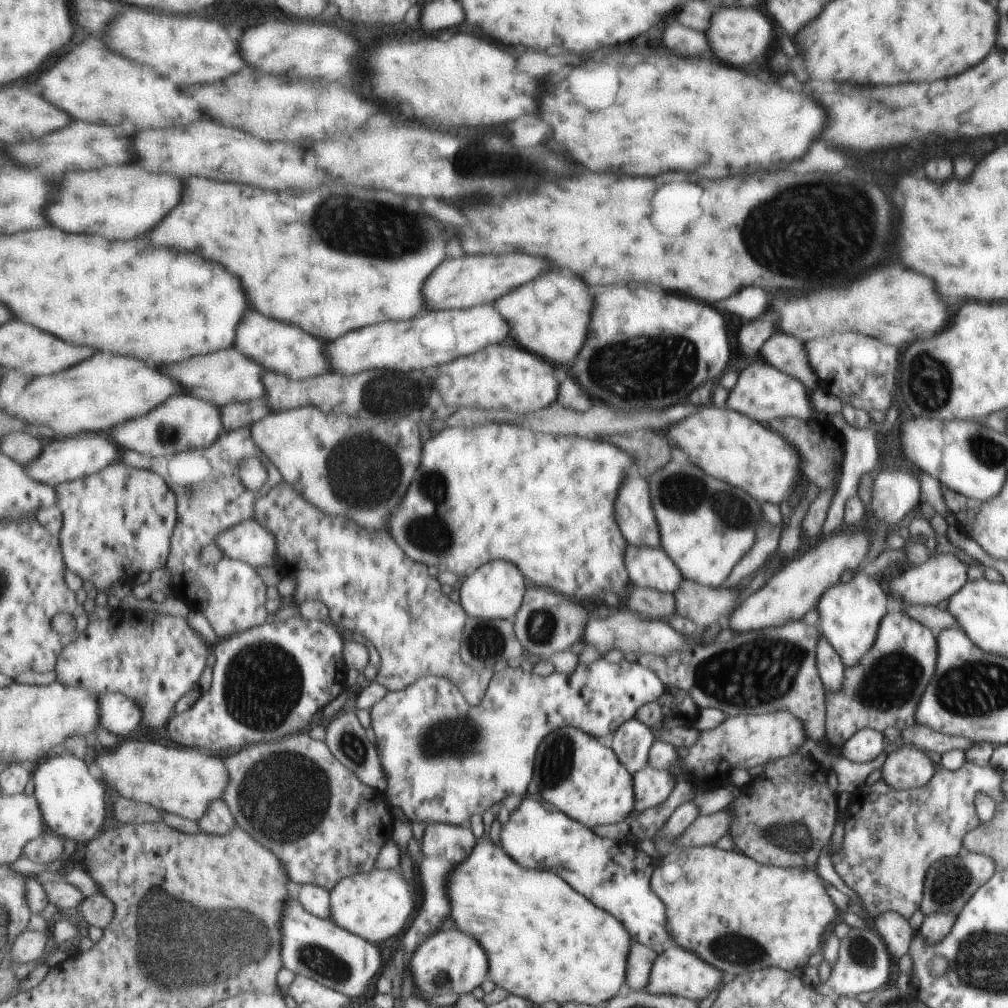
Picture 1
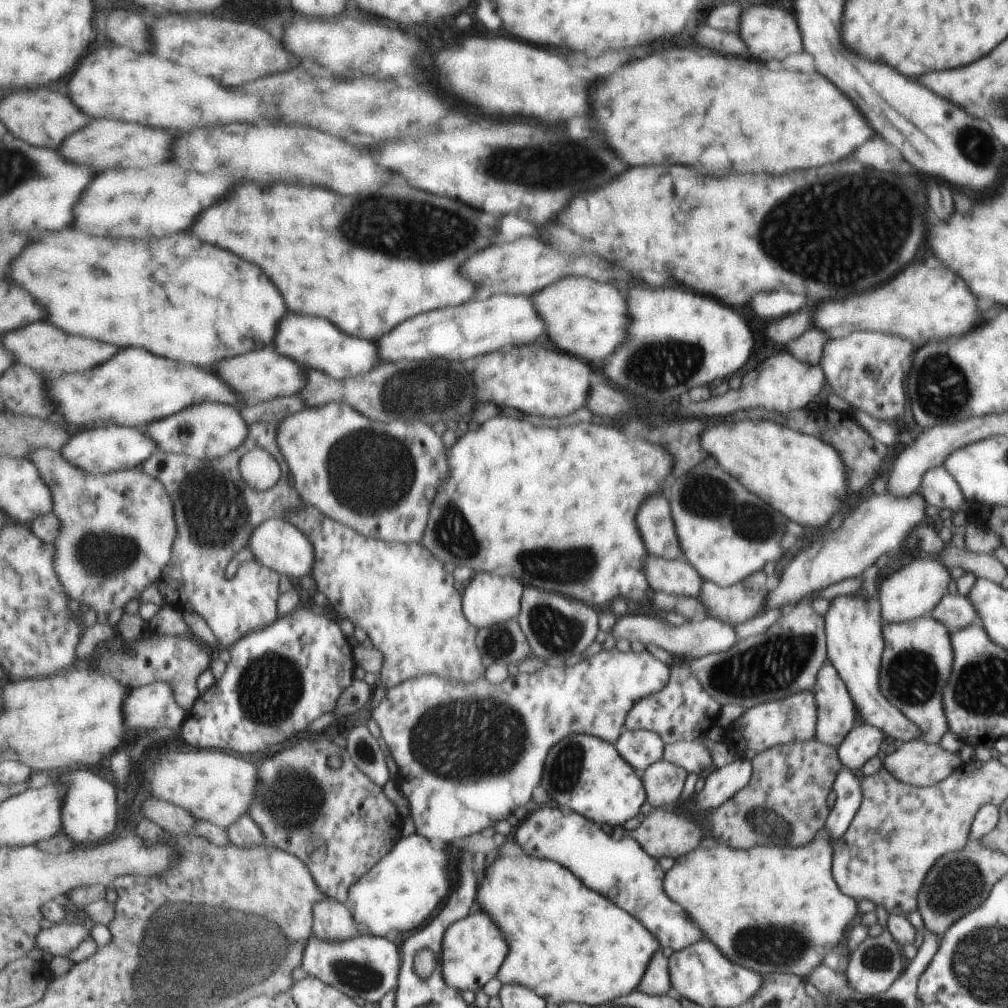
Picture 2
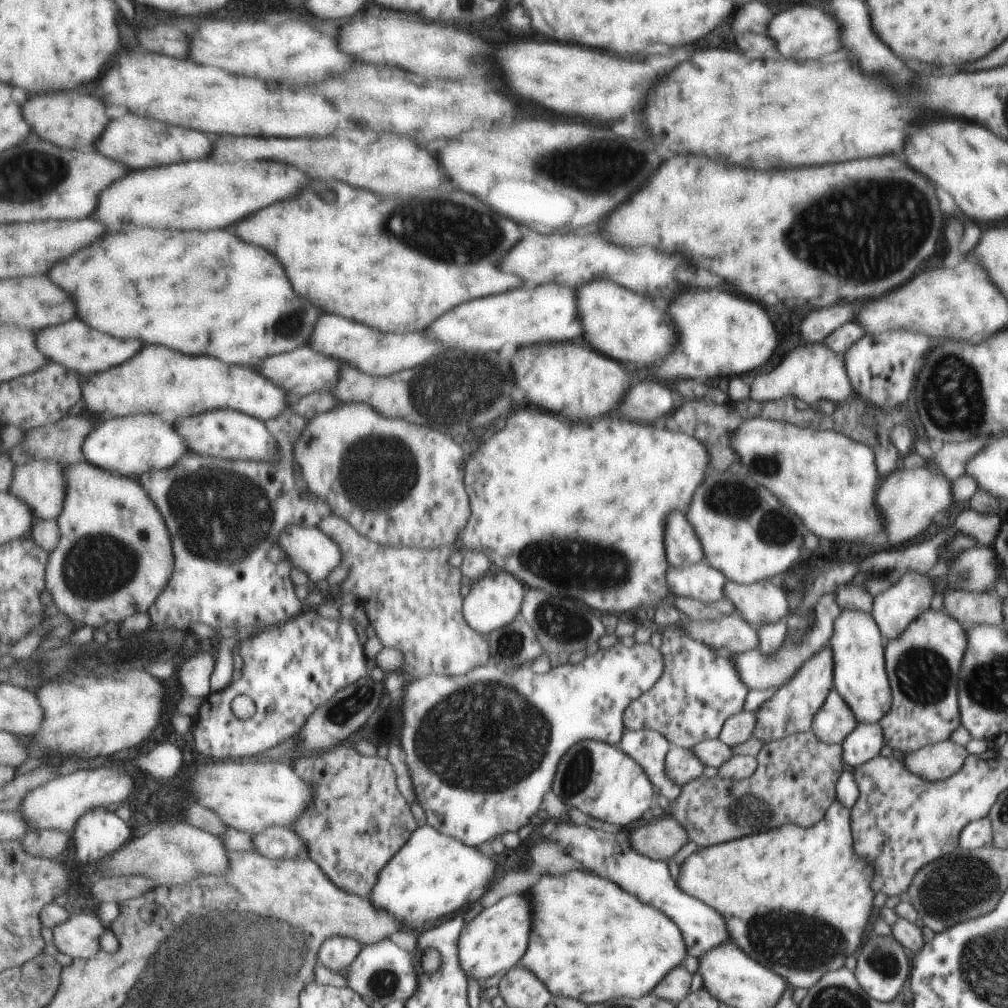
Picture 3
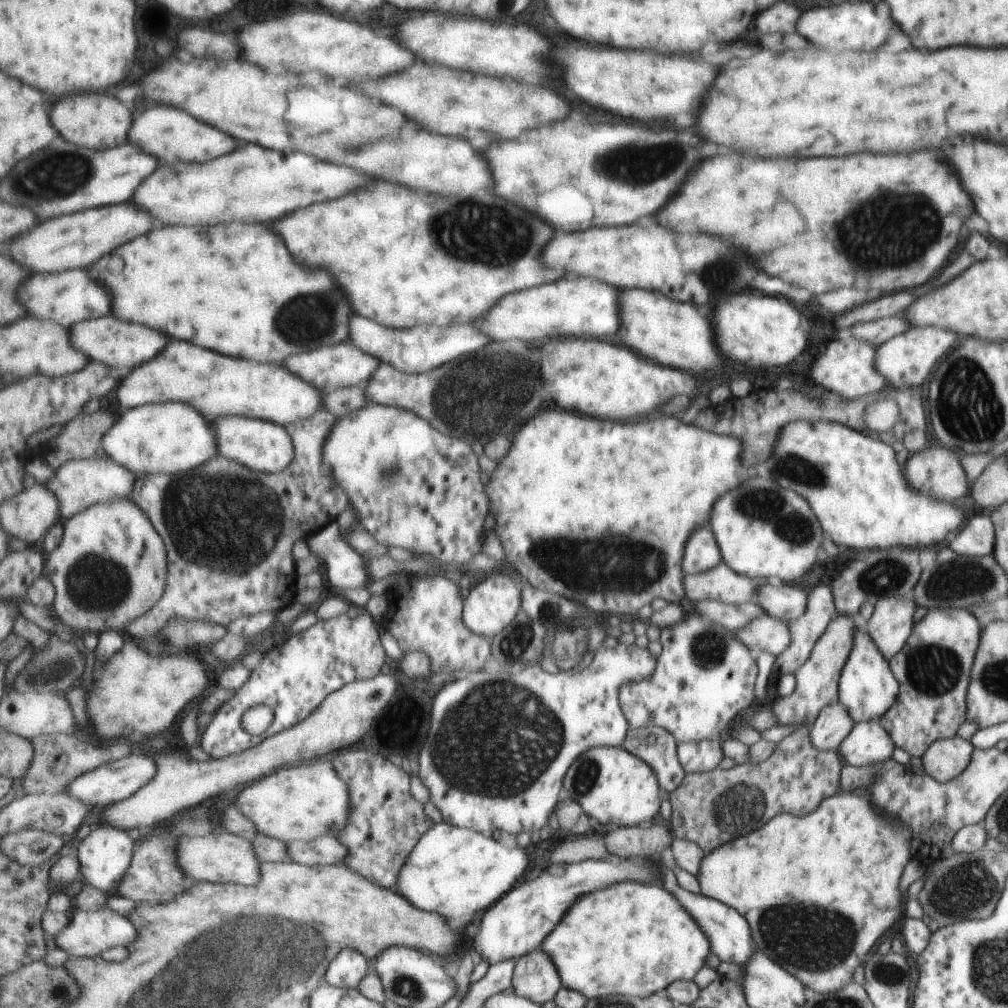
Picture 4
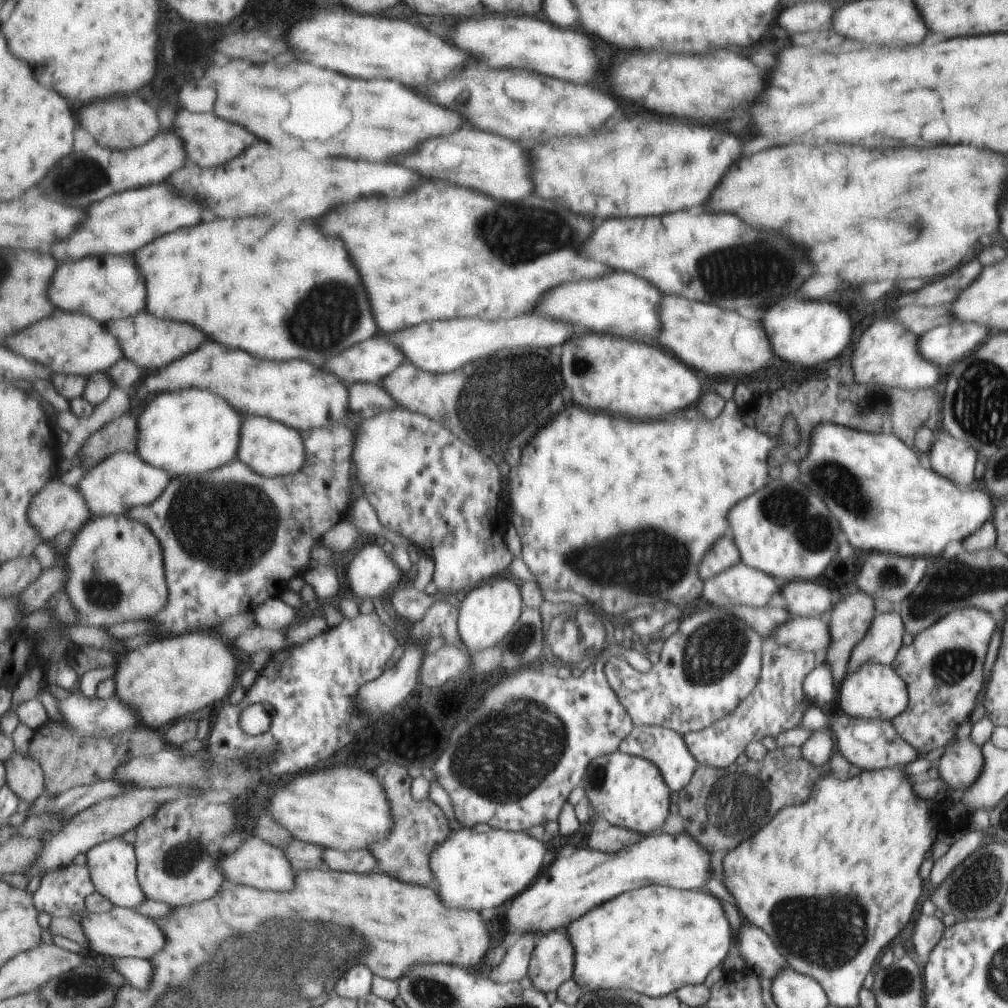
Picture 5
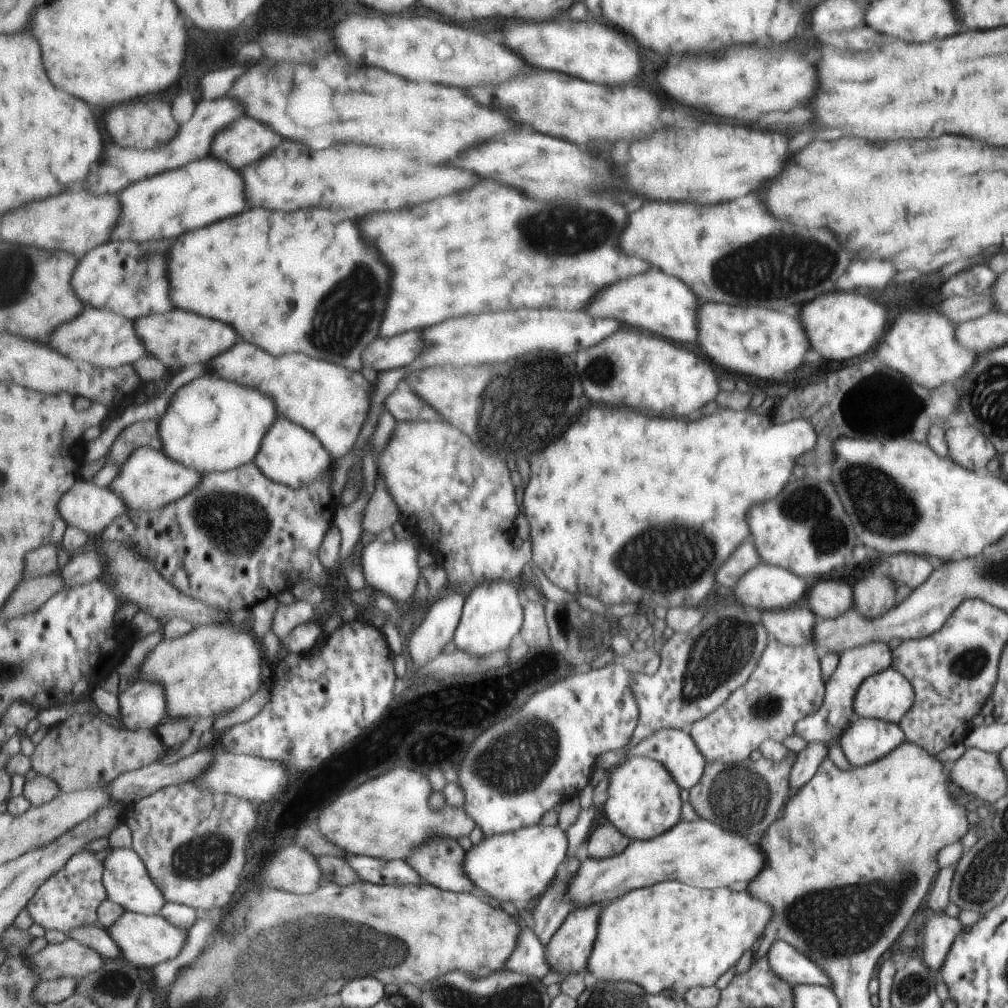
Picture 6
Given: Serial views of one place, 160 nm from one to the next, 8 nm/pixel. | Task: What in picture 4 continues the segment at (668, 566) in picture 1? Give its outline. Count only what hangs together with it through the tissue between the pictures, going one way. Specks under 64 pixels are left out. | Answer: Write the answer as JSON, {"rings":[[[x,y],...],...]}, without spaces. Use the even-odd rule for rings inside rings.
{"rings":[[[725,563],[683,578],[684,596],[694,602],[715,599],[732,605],[757,602],[754,590],[767,580],[752,579],[735,574]]]}

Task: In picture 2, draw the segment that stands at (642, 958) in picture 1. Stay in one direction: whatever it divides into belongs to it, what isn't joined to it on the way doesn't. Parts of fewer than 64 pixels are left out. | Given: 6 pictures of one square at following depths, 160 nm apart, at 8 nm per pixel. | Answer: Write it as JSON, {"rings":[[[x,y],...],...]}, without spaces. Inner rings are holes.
{"rings":[[[659,952],[652,958],[638,989],[642,994],[653,996],[671,993],[672,976],[669,975],[667,957]]]}

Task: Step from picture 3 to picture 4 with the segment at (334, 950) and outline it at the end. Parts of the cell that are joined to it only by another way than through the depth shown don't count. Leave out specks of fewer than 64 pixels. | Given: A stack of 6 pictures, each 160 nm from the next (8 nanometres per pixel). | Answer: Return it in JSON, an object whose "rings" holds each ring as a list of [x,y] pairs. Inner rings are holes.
{"rings":[[[347,948],[329,963],[326,982],[337,988],[357,989],[370,972],[370,960],[356,948]]]}

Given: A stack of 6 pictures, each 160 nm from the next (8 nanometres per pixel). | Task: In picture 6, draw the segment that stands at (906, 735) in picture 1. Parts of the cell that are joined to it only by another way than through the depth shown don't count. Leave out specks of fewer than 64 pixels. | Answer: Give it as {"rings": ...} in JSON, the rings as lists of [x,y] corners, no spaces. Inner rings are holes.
{"rings":[[[890,666],[872,674],[871,677],[864,678],[857,687],[851,708],[855,714],[855,718],[869,717],[879,719],[885,722],[897,723],[899,719],[911,708],[914,699],[914,692],[908,680],[905,680],[898,671],[893,670]]]}

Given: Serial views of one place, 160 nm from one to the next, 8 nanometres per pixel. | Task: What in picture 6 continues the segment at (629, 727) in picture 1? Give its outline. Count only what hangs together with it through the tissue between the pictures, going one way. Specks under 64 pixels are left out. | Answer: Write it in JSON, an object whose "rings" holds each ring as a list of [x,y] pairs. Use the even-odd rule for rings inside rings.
{"rings":[[[661,729],[654,732],[651,737],[645,737],[636,742],[633,748],[625,745],[625,750],[621,750],[621,756],[625,756],[625,759],[627,757],[647,757],[660,762],[661,766],[664,766],[665,770],[676,778],[677,786],[680,786],[681,790],[683,788],[691,789],[700,780],[707,766],[707,760],[698,750],[693,738],[679,729]]]}

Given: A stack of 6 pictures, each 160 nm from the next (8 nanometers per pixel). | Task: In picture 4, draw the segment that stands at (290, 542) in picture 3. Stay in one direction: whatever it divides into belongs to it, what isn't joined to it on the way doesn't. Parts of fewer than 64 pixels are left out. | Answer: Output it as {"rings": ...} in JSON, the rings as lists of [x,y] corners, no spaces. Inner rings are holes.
{"rings":[[[338,522],[313,534],[311,538],[306,539],[306,544],[312,556],[317,556],[326,566],[326,575],[328,581],[337,591],[347,590],[347,588],[363,588],[367,581],[371,583],[367,576],[367,568],[363,558],[355,552],[355,549],[345,540],[338,528]]]}

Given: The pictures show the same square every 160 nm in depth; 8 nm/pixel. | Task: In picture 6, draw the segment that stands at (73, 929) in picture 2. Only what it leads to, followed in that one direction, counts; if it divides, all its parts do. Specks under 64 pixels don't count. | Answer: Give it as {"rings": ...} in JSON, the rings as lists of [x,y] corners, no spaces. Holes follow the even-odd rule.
{"rings":[[[133,911],[123,913],[109,928],[106,928],[111,938],[118,943],[123,960],[137,967],[151,968],[165,961],[176,959],[189,941],[185,930],[180,930],[169,924],[160,915],[146,915]]]}

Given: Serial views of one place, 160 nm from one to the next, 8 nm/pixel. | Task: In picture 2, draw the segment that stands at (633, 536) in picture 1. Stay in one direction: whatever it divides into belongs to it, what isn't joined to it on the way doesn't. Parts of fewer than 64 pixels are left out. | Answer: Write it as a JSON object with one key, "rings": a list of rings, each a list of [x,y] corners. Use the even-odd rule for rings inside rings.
{"rings":[[[653,493],[649,502],[641,506],[641,538],[647,554],[664,559],[681,558],[681,552],[671,510],[667,506],[664,493]]]}

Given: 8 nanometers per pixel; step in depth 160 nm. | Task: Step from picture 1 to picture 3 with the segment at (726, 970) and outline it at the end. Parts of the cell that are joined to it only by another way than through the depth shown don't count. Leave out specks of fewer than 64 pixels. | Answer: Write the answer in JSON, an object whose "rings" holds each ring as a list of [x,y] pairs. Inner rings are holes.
{"rings":[[[833,802],[833,804],[829,804],[823,814],[823,818],[816,822],[813,828],[805,829],[795,825],[783,825],[777,830],[769,830],[769,832],[752,834],[726,843],[717,843],[710,847],[699,848],[697,852],[687,856],[679,865],[676,883],[685,894],[716,908],[724,916],[729,941],[736,944],[749,958],[776,972],[789,987],[793,989],[811,989],[824,973],[843,966],[844,958],[849,955],[853,956],[853,950],[859,946],[863,928],[867,926],[867,920],[869,920],[869,914],[871,914],[871,898],[873,898],[871,882],[873,882],[873,878],[875,878],[875,864],[869,862],[869,860],[863,862],[862,857],[858,859],[855,850],[853,850],[850,810],[847,810],[839,802]]]}

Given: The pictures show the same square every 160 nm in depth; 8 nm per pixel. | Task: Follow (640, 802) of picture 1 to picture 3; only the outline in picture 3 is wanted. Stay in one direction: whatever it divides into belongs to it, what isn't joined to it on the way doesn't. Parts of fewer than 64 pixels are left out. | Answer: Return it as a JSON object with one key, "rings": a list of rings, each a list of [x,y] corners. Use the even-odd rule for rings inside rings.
{"rings":[[[671,746],[665,758],[665,774],[675,782],[678,787],[695,780],[701,776],[704,764],[696,757],[695,752]]]}

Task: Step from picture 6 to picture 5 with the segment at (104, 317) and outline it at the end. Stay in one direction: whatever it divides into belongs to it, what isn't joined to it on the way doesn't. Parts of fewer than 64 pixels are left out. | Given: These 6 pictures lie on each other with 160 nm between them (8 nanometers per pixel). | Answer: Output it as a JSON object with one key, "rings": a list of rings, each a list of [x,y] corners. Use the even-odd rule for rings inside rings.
{"rings":[[[61,312],[53,314],[53,318],[45,318],[35,325],[28,326],[15,333],[13,338],[5,342],[9,350],[17,350],[17,354],[25,354],[25,358],[33,358],[43,366],[51,368],[55,374],[75,374],[90,377],[98,371],[107,372],[117,361],[124,358],[118,338],[107,332],[107,324],[81,313]]]}

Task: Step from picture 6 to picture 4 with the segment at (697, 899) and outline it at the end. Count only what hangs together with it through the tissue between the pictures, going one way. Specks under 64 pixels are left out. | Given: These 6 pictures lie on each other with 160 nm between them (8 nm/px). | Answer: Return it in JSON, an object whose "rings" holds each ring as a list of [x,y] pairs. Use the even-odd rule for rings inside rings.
{"rings":[[[633,880],[617,881],[604,889],[585,894],[540,942],[538,949],[545,951],[555,964],[565,989],[578,992],[586,999],[609,995],[642,999],[658,990],[665,990],[672,982],[691,981],[711,951],[711,942],[675,896],[657,884]]]}

